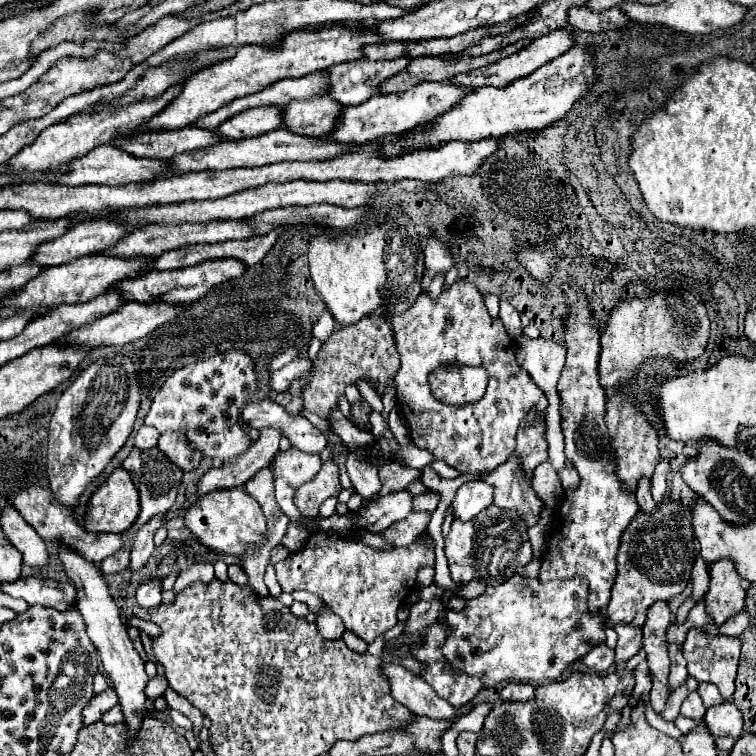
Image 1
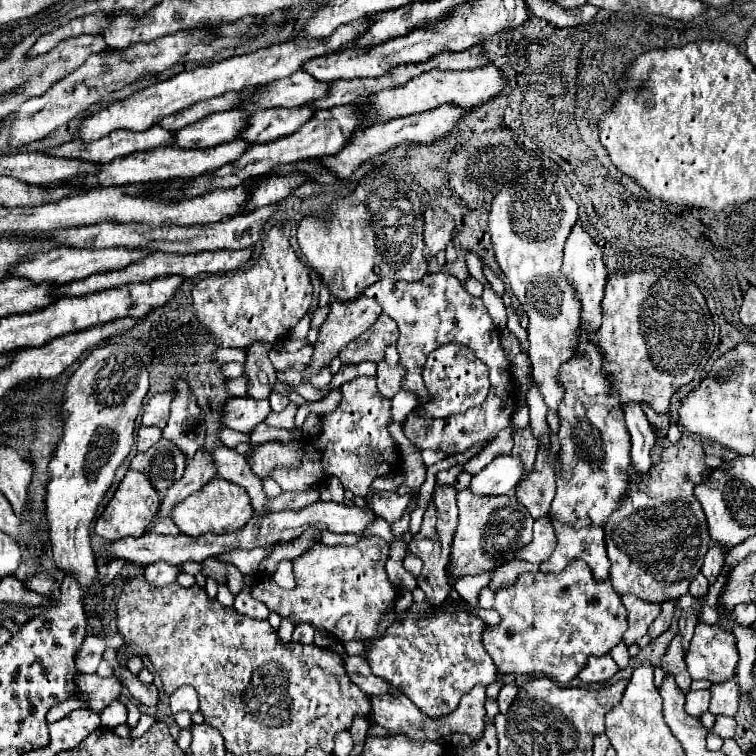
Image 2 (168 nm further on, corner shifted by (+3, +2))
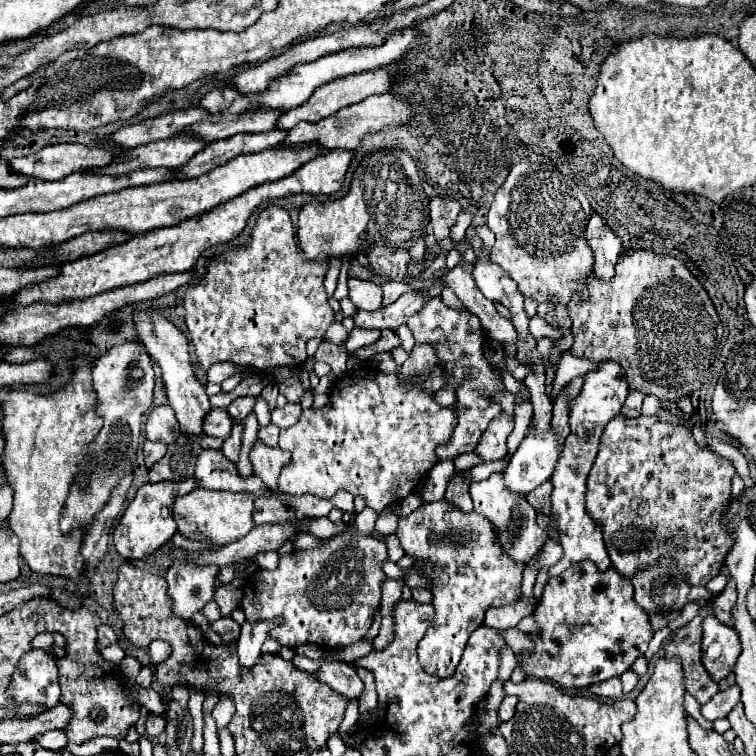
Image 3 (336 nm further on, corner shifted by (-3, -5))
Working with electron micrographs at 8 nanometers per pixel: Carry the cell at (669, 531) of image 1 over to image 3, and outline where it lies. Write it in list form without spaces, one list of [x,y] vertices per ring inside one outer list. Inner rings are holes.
[[[623,415],[613,417],[603,435],[601,435],[601,443],[599,443],[599,453],[595,459],[595,465],[587,477],[587,493],[585,493],[585,501],[587,501],[587,513],[591,515],[591,519],[601,527],[603,531],[603,541],[607,547],[607,553],[611,557],[611,563],[615,569],[619,569],[619,573],[623,573],[623,577],[631,579],[635,573],[639,573],[639,569],[645,569],[647,565],[653,565],[655,561],[659,561],[659,557],[679,557],[683,563],[683,569],[687,569],[687,577],[691,585],[707,585],[709,579],[713,579],[715,575],[719,575],[723,571],[725,565],[725,557],[731,551],[731,545],[735,543],[733,535],[727,531],[727,527],[723,525],[723,517],[727,511],[727,505],[731,503],[731,479],[735,475],[735,467],[733,461],[727,457],[721,457],[717,453],[711,453],[709,449],[701,449],[695,443],[693,433],[679,423],[663,423],[657,417],[637,417],[637,419],[627,419]],[[691,553],[697,553],[697,559],[691,561]]]

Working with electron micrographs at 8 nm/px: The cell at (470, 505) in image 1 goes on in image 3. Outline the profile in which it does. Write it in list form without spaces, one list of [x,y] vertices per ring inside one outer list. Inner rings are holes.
[[[549,427],[535,435],[527,435],[503,471],[509,489],[529,493],[543,481],[549,481],[561,457],[559,433]]]

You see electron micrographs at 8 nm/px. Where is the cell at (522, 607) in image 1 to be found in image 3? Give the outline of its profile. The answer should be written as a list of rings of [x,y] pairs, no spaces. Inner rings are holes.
[[[579,561],[559,577],[551,577],[549,583],[545,585],[541,603],[533,611],[533,617],[541,627],[541,635],[539,637],[531,635],[535,651],[525,653],[519,659],[519,663],[531,677],[557,683],[563,689],[589,687],[599,681],[623,675],[625,671],[631,669],[637,657],[645,655],[647,643],[653,637],[647,613],[633,601],[631,581],[619,575],[613,567],[609,567],[607,571],[599,571],[593,561]]]

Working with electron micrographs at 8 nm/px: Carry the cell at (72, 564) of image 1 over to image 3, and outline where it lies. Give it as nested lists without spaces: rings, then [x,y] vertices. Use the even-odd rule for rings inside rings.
[[[125,341],[121,345],[113,345],[105,355],[101,355],[95,361],[95,365],[93,365],[93,389],[97,393],[97,409],[99,409],[99,415],[103,417],[103,429],[99,431],[95,441],[89,445],[95,451],[95,455],[97,455],[95,457],[95,465],[93,465],[93,475],[91,475],[89,489],[83,491],[83,489],[77,489],[75,485],[71,487],[71,495],[67,497],[67,505],[65,505],[63,517],[61,517],[61,529],[63,531],[71,531],[73,527],[85,527],[87,523],[91,523],[95,513],[105,505],[107,497],[111,495],[111,487],[117,485],[119,477],[127,469],[133,469],[133,463],[137,459],[141,421],[143,421],[143,415],[147,413],[147,409],[151,407],[153,387],[155,387],[153,363],[151,363],[151,357],[145,351],[143,343],[139,343],[139,341]]]

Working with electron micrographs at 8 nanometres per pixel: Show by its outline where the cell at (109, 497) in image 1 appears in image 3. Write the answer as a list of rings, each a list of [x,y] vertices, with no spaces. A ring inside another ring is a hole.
[[[189,477],[185,481],[163,481],[163,483],[143,485],[137,491],[137,497],[125,509],[119,525],[115,527],[113,543],[115,543],[117,553],[125,559],[141,559],[145,555],[159,551],[163,545],[167,545],[173,539],[173,535],[177,533],[177,525],[171,517],[173,499],[189,493],[191,489],[195,489],[195,477]]]

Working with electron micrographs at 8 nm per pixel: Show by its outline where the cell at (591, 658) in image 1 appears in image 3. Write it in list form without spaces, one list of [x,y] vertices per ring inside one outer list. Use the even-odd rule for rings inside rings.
[[[613,677],[611,681],[601,681],[599,685],[591,685],[589,691],[599,697],[619,697],[623,693],[623,687],[621,687],[621,679]]]

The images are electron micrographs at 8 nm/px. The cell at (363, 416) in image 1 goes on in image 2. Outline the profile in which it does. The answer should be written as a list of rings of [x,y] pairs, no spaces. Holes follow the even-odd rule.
[[[359,376],[359,378],[351,380],[351,382],[345,382],[341,386],[341,394],[343,394],[343,398],[341,398],[339,408],[321,416],[321,420],[323,420],[321,438],[317,438],[315,442],[309,444],[309,452],[305,452],[305,462],[301,462],[301,466],[297,470],[275,470],[273,472],[273,480],[283,490],[305,490],[309,486],[315,486],[315,484],[323,482],[329,476],[337,476],[345,490],[351,490],[355,496],[365,496],[369,486],[371,486],[371,482],[377,476],[385,476],[385,474],[397,472],[399,454],[397,454],[397,448],[395,448],[395,440],[387,432],[387,424],[391,422],[391,414],[389,414],[391,406],[389,406],[389,400],[383,398],[377,392],[375,378]]]

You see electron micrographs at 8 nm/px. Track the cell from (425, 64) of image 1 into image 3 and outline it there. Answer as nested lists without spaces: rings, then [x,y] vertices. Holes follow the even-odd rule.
[[[377,69],[377,71],[363,71],[363,73],[355,73],[351,77],[341,77],[341,79],[335,79],[335,81],[329,81],[325,85],[321,85],[319,89],[315,89],[315,93],[299,107],[283,113],[279,119],[277,119],[277,129],[281,131],[289,131],[293,129],[299,121],[309,121],[309,123],[317,123],[333,113],[337,113],[339,109],[343,107],[349,107],[349,105],[355,105],[359,101],[363,101],[365,97],[369,95],[375,95],[375,93],[387,93],[391,89],[391,75],[393,73],[387,73],[385,69]]]

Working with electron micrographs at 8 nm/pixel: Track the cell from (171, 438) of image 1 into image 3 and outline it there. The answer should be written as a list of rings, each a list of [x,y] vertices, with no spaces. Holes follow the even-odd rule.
[[[137,311],[133,313],[135,329],[139,335],[139,341],[145,345],[147,353],[159,363],[163,371],[163,381],[167,387],[167,397],[171,401],[171,407],[175,411],[175,417],[181,425],[181,431],[185,433],[195,433],[203,435],[203,417],[207,415],[209,407],[209,397],[205,393],[205,387],[195,379],[191,359],[189,359],[189,341],[187,337],[163,315],[153,313],[153,311]]]

